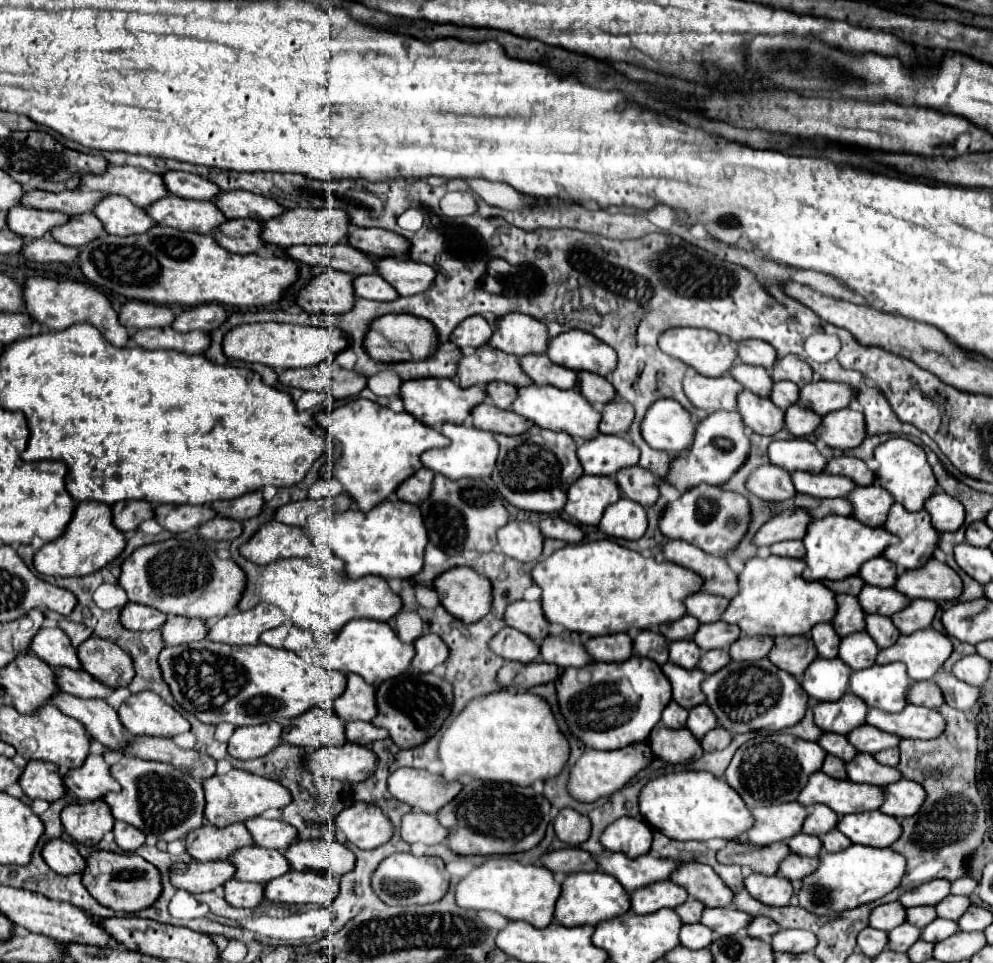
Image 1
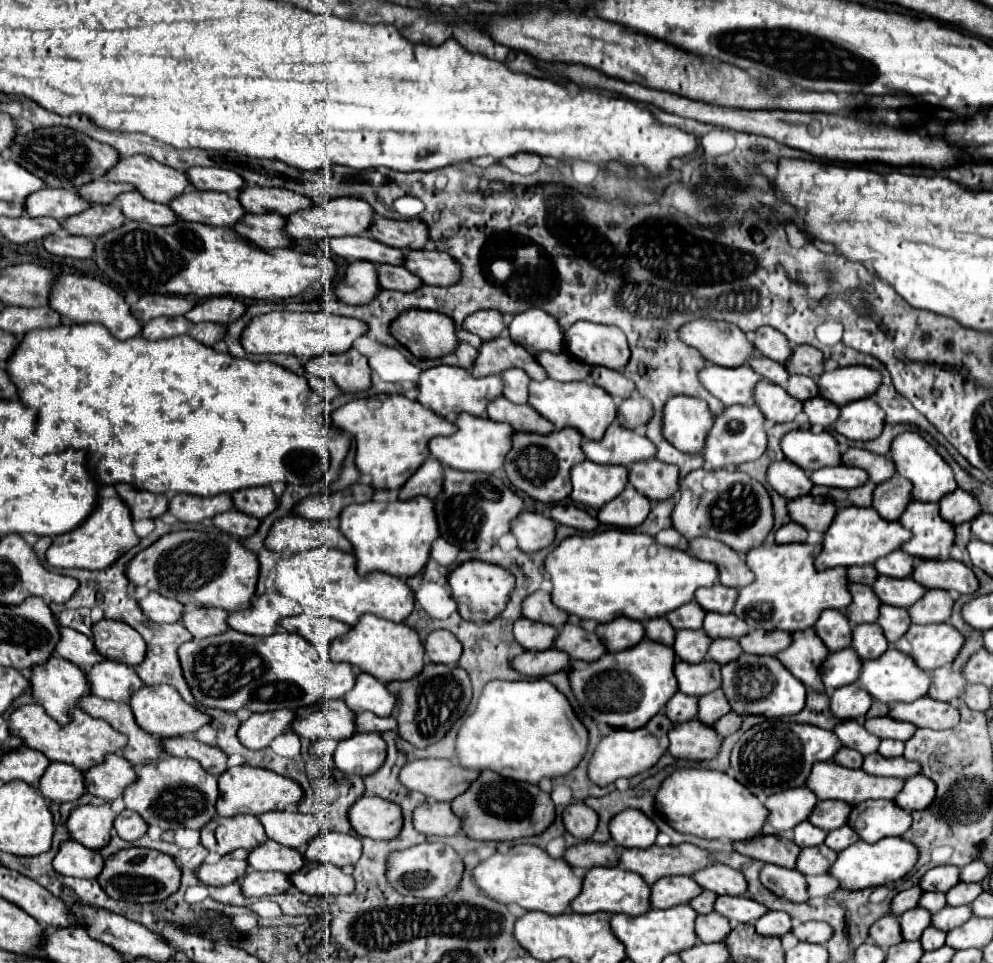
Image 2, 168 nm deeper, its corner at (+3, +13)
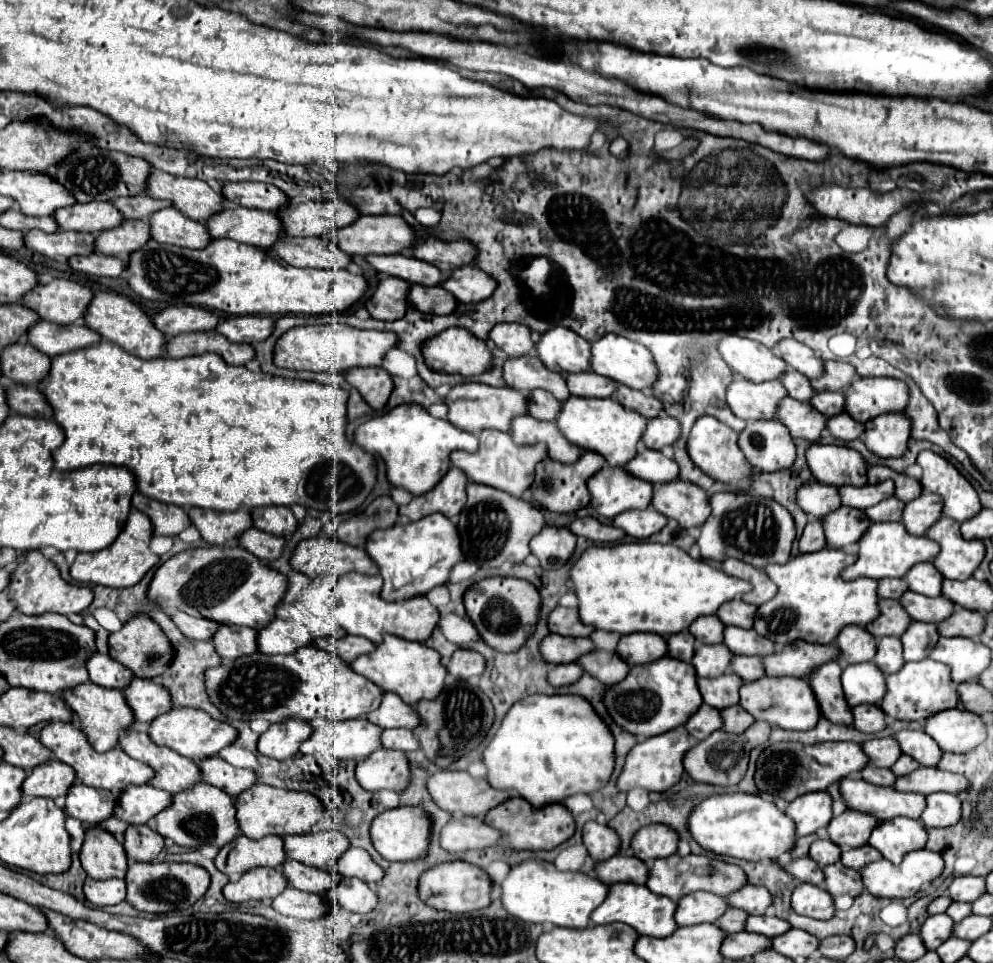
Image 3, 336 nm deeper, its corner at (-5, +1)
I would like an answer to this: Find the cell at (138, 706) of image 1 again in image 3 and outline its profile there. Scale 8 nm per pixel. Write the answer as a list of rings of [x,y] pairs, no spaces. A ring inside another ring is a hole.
[[[175,706],[151,722],[149,736],[155,744],[167,746],[185,758],[193,758],[193,760],[201,758],[203,760],[203,758],[215,756],[221,748],[229,746],[237,738],[237,730],[231,724],[225,724],[225,722],[211,718],[203,710],[189,708],[189,706]]]

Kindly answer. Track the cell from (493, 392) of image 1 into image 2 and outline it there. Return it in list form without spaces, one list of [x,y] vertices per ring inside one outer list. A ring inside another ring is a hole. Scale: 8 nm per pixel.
[[[511,368],[507,370],[503,376],[503,396],[515,404],[527,404],[527,398],[529,398],[529,382],[531,378],[519,370],[519,368]]]

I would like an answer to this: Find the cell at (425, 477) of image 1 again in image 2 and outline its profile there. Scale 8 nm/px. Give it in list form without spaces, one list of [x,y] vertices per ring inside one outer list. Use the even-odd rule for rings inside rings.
[[[427,458],[425,464],[403,484],[399,500],[411,500],[417,496],[437,498],[443,492],[443,466],[437,458]]]

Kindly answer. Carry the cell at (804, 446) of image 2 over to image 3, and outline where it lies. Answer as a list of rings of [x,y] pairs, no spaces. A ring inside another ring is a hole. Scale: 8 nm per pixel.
[[[811,444],[805,452],[807,466],[817,482],[843,486],[863,486],[867,484],[865,476],[865,462],[859,452],[845,446],[825,446],[825,444]]]

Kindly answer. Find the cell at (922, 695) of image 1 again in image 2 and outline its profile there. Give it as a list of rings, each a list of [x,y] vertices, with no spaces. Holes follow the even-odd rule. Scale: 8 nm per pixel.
[[[937,668],[933,670],[933,686],[929,690],[929,696],[935,700],[951,702],[955,698],[961,698],[965,688],[967,688],[967,680],[963,674],[953,672],[949,668]]]

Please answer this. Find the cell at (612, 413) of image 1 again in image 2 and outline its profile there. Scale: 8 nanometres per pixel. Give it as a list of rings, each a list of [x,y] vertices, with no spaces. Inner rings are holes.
[[[633,394],[633,398],[627,398],[621,404],[617,418],[625,428],[633,430],[637,426],[645,426],[651,420],[651,416],[653,416],[653,404],[647,398]]]

